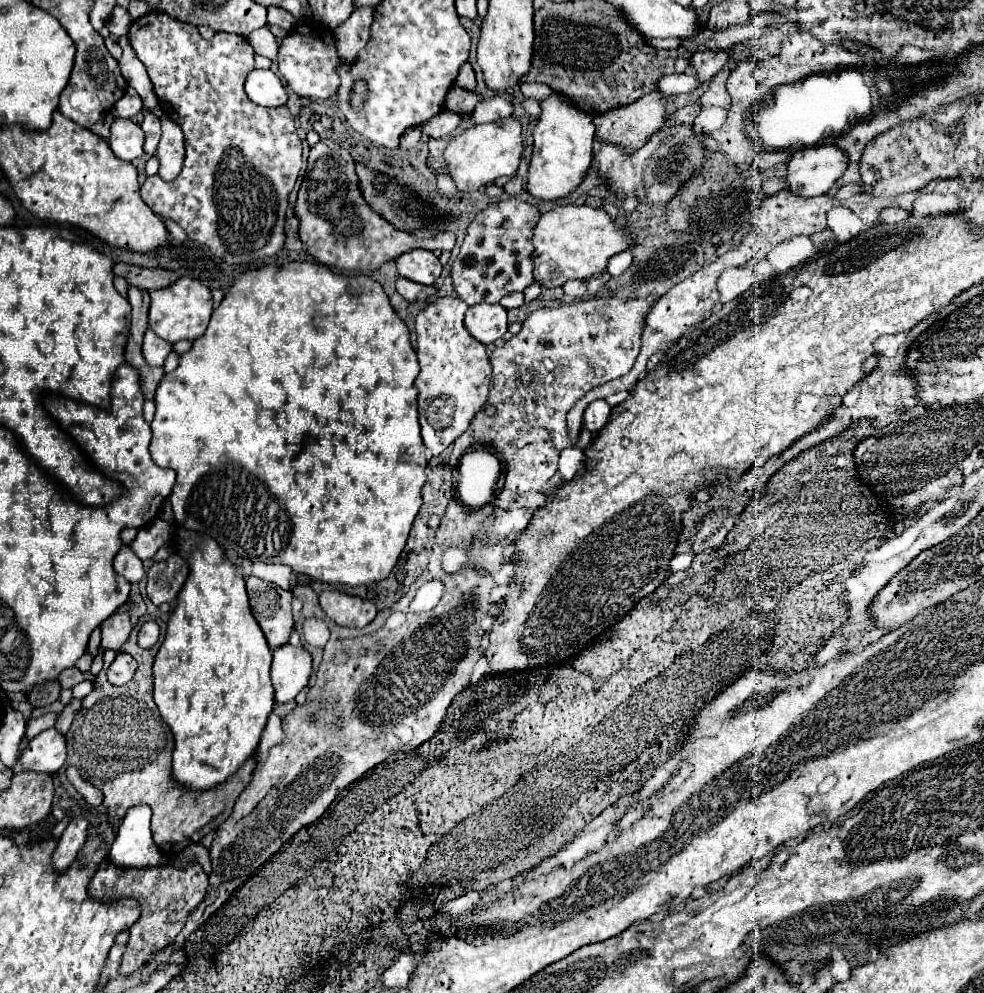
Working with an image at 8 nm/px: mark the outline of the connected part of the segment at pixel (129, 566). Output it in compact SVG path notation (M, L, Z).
M123 545L123 547L119 549L119 553L115 555L115 559L113 559L113 569L115 569L119 575L123 575L127 581L131 581L131 583L141 581L141 577L145 575L145 569L143 569L141 559L139 559L127 545Z

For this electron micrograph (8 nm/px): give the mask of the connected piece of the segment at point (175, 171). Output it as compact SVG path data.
M167 115L161 117L161 141L157 145L157 159L159 159L159 175L163 179L175 179L181 173L183 157L185 157L185 137L181 127L171 121Z

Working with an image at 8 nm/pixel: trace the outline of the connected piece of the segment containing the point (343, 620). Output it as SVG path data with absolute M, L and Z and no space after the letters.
M323 591L319 595L319 603L325 615L341 627L365 627L377 615L377 609L369 599L353 597L341 591Z

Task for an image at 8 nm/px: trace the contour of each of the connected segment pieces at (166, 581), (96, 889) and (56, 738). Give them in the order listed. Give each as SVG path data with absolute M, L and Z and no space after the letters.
M177 553L167 557L165 561L153 563L153 567L147 573L147 595L155 605L161 605L165 601L171 603L179 595L187 575L189 565Z
M107 859L99 863L97 873L89 883L91 899L101 903L135 899L141 905L141 917L129 929L129 941L119 965L119 973L123 977L133 975L135 971L143 969L149 963L155 951L161 951L169 943L173 943L173 937L181 933L187 917L203 901L205 893L207 893L207 873L201 869L201 865L195 865L195 863L187 865L185 869L175 869L175 867L125 869L125 867L115 867Z
M45 729L29 741L29 747L23 749L21 763L27 771L37 773L57 773L67 759L65 737L57 729Z

